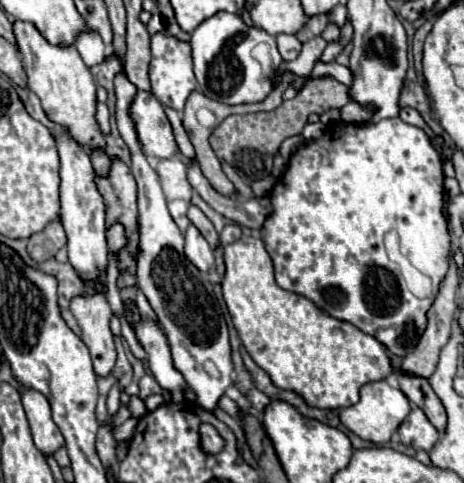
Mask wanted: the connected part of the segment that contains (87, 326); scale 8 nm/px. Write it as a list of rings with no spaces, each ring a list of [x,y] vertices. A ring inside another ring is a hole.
[[[103,276],[95,278],[95,280],[83,280],[83,278],[81,278],[81,282],[83,282],[85,292],[73,296],[73,300],[71,300],[71,304],[69,304],[69,310],[73,312],[73,316],[77,318],[77,322],[79,322],[79,326],[81,326],[81,338],[83,338],[83,342],[87,344],[87,348],[89,348],[89,352],[91,352],[95,372],[97,372],[99,376],[107,376],[107,374],[113,370],[113,366],[115,366],[117,354],[115,354],[113,334],[111,334],[111,328],[109,328],[109,322],[111,322],[111,318],[113,318],[113,312],[111,312],[111,308],[109,308],[105,290],[99,290],[99,288],[97,288],[99,284],[105,284],[105,282],[103,282]]]

